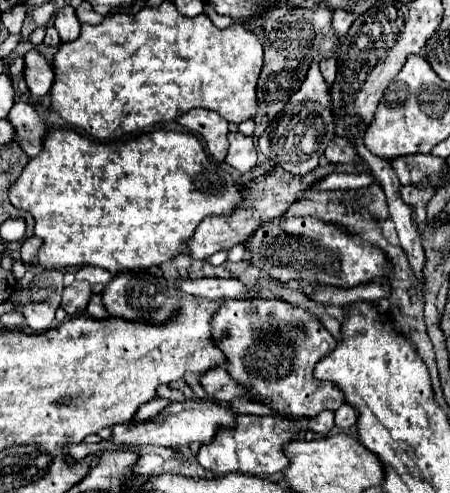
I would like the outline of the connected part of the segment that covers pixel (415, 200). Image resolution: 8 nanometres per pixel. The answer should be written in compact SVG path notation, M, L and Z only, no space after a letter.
M402 187L400 195L404 203L412 207L412 217L414 223L424 223L426 221L426 205L434 197L432 187Z

